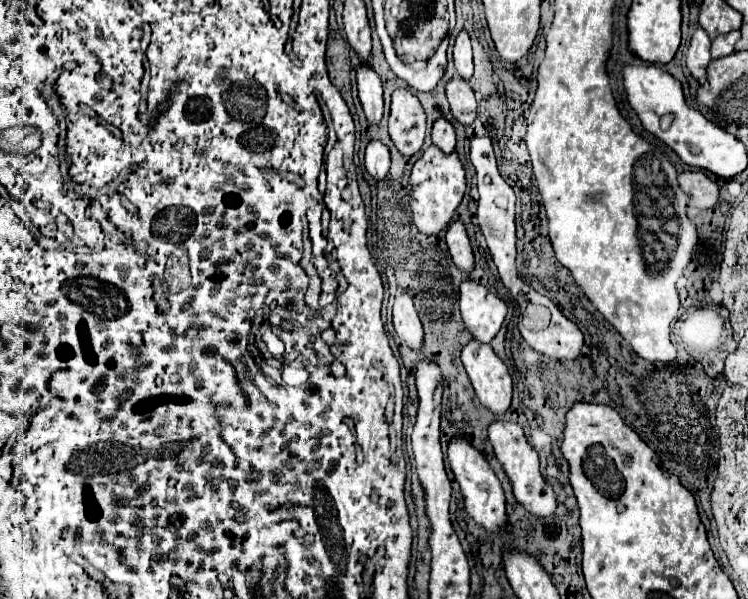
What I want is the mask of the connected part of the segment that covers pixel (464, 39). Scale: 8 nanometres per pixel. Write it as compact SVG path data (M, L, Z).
M461 30L455 38L453 46L453 62L457 68L457 74L465 80L473 76L473 56L471 56L471 40L465 30Z

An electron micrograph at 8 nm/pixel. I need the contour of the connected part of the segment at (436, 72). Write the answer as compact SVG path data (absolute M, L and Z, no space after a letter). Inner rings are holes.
M377 12L375 16L377 24L379 24L379 38L381 38L381 44L383 44L383 52L385 52L385 58L391 66L391 70L401 78L405 80L411 88L419 90L419 92L431 92L439 78L443 76L445 72L445 66L447 66L447 58L445 58L445 50L447 50L447 42L441 42L441 46L437 48L437 52L433 52L433 56L429 56L429 62L421 68L413 68L409 64L405 64L403 60L399 60L397 52L395 52L395 46L393 46L393 38L381 28L381 14Z

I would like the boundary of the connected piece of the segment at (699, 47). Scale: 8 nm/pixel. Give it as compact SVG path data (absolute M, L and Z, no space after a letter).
M697 28L697 32L691 38L687 56L685 56L685 64L689 68L689 72L703 84L705 82L705 68L711 62L711 40L707 36L707 32L703 28Z

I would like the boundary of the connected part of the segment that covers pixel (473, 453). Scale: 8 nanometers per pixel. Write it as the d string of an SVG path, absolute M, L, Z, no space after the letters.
M451 436L449 448L447 448L447 458L449 458L449 466L451 466L453 474L455 474L455 480L459 482L461 492L465 496L465 510L467 510L467 514L479 526L483 526L487 532L499 532L501 526L507 524L507 518L505 518L505 494L503 494L501 482L493 474L489 462L463 436Z

